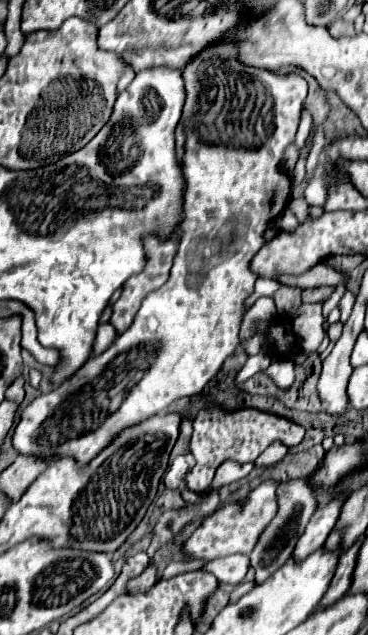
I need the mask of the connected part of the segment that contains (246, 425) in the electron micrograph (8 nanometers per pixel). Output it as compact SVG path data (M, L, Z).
M209 406L209 408L199 412L193 426L195 426L195 432L193 432L193 438L191 438L191 454L195 456L197 464L187 472L187 486L193 492L201 492L211 484L213 474L223 460L231 458L239 464L255 462L257 456L267 446L271 446L273 442L283 442L287 448L293 448L293 446L301 444L301 440L305 436L303 426L293 424L285 418L265 414L265 412L259 412L259 410L249 410L249 408L247 410L225 412L223 408Z

